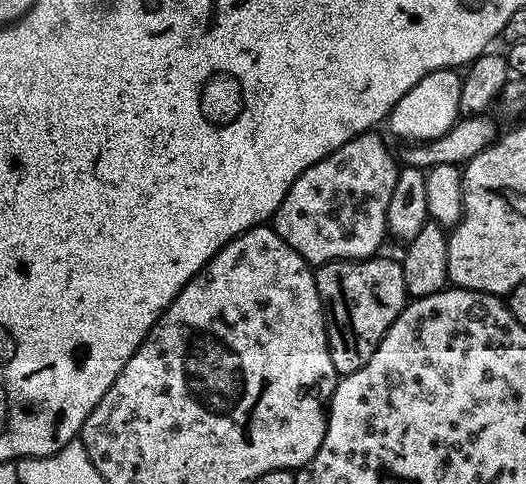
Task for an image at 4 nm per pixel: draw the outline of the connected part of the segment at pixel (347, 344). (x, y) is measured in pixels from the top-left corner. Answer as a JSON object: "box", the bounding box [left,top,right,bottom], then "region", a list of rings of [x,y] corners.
{"box":[315,255,409,375],"region":[[[376,255],[364,261],[328,261],[315,269],[315,282],[323,304],[329,355],[336,374],[346,375],[365,367],[377,351],[385,331],[409,304],[403,266],[391,257]]]}

